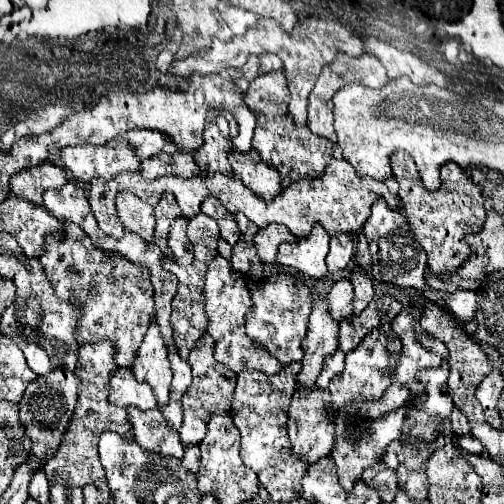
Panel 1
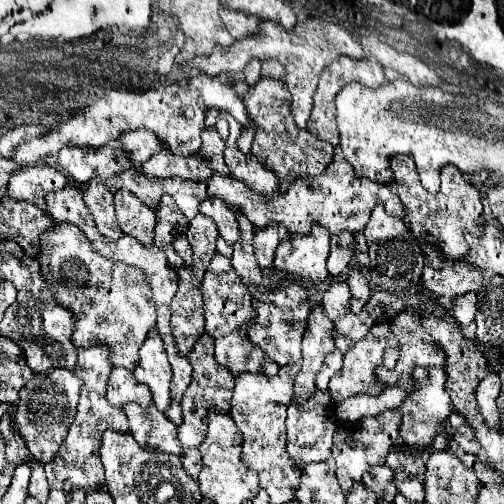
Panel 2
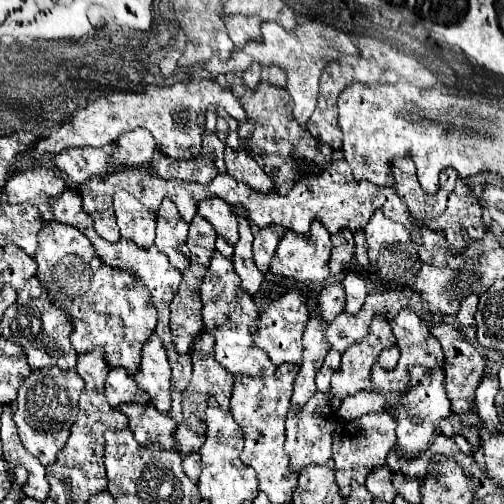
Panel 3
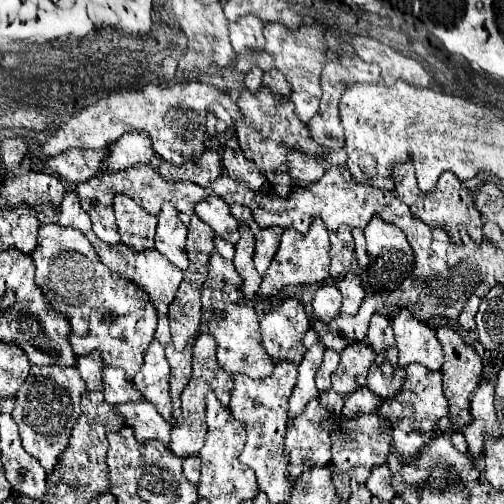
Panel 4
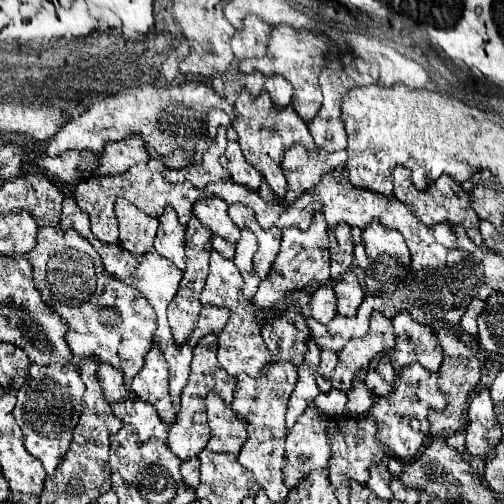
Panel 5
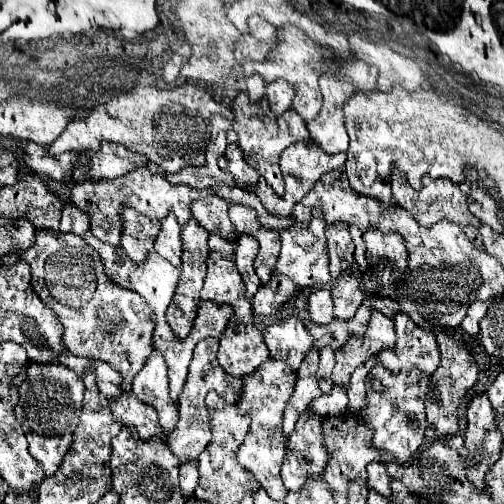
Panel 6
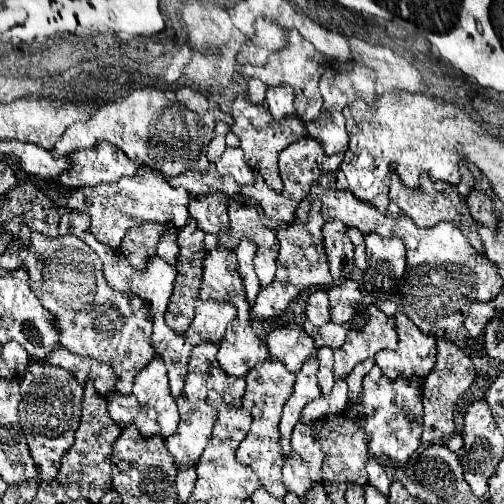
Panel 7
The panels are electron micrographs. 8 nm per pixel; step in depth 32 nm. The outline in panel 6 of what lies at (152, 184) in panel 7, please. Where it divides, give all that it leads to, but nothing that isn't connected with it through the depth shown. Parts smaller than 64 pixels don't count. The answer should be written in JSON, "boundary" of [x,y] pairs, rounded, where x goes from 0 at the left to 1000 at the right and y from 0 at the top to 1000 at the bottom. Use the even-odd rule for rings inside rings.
{"boundary":[[[274,329],[258,337],[246,349],[234,349],[226,357],[171,357],[159,361],[143,373],[139,401],[151,405],[163,421],[179,425],[187,437],[187,468],[210,484],[234,488],[238,484],[238,464],[242,464],[242,440],[234,429],[234,417],[242,405],[262,409],[278,425],[302,433],[302,437],[321,437],[337,417],[349,425],[353,444],[369,448],[377,425],[377,405],[397,393],[397,381],[385,373],[373,373],[365,365],[337,365],[321,345],[302,341],[294,329]]]}

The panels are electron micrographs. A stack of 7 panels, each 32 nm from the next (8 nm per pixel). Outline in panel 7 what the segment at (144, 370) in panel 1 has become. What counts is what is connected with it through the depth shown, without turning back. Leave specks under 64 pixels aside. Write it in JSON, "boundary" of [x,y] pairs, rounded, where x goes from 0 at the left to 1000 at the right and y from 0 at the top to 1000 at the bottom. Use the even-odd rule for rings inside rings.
{"boundary":[[[313,702],[266,750],[266,786],[278,794],[278,802],[298,806],[313,817],[321,869],[333,869],[341,865],[341,857],[349,857],[353,810],[345,790],[337,786],[325,714]]]}

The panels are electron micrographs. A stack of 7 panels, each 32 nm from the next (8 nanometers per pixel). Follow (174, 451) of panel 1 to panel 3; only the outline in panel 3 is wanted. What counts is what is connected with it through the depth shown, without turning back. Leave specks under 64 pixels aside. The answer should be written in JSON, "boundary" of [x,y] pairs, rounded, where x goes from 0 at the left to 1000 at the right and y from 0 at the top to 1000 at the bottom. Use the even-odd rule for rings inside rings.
{"boundary":[[[246,802],[234,810],[254,825],[258,849],[270,865],[270,877],[290,885],[290,881],[317,881],[325,893],[349,897],[349,877],[345,877],[345,857],[349,857],[349,837],[310,813],[306,802]]]}

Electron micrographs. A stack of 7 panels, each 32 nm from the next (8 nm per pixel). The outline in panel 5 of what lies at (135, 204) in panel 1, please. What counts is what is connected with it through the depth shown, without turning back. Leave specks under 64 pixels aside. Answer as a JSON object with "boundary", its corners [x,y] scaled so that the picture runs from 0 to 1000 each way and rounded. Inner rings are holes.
{"boundary":[[[250,393],[230,397],[230,433],[238,444],[238,484],[246,492],[258,492],[266,508],[302,496],[313,437],[278,421],[278,413],[258,405]]]}

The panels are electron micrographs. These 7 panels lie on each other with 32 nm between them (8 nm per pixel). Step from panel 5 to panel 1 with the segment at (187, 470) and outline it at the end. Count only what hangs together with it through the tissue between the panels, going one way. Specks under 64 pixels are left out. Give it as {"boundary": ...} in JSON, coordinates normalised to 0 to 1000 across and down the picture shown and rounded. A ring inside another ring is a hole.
{"boundary":[[[393,881],[369,889],[369,901],[365,901],[361,921],[365,921],[365,929],[373,929],[381,940],[393,937],[393,929],[397,929],[397,889],[393,889]]]}

